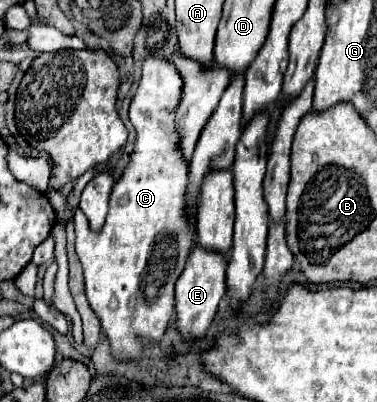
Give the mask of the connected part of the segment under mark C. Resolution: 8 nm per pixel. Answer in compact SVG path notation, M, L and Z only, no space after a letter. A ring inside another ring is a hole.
M157 54L145 56L141 82L129 106L129 120L135 126L137 142L131 160L111 190L107 222L103 230L95 234L89 230L83 212L75 212L75 244L85 272L87 300L101 322L101 330L111 342L113 356L117 360L139 358L143 352L143 340L161 340L175 306L175 280L181 276L191 250L191 232L187 232L187 220L183 220L183 208L187 208L189 160L183 160L183 156L179 156L179 148L175 148L179 142L179 130L175 128L175 108L179 104L181 90L183 80L179 70L167 58ZM107 240L123 240L123 254L119 248L119 260L117 246L111 250Z

